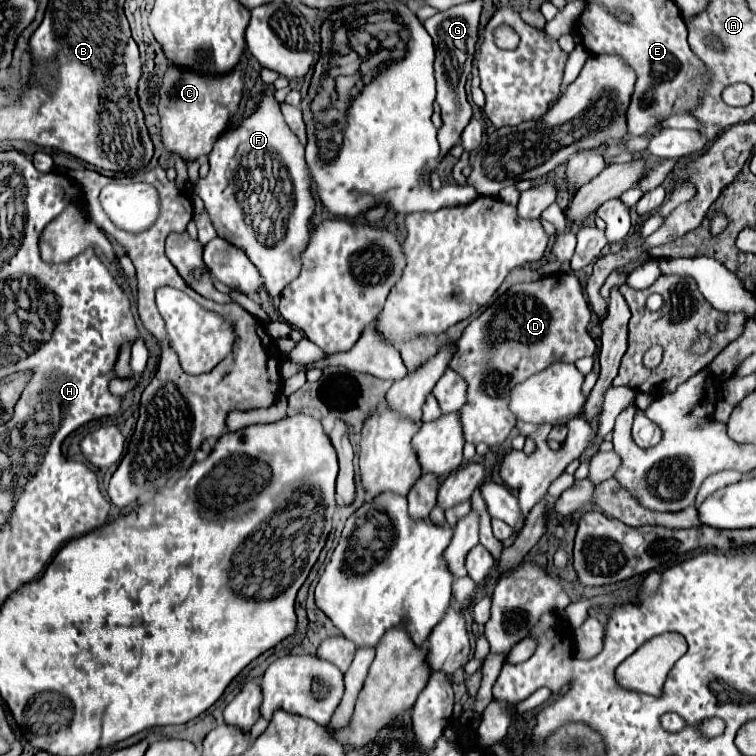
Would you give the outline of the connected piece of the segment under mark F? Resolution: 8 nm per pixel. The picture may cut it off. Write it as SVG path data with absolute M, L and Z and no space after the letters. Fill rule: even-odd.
M266 96L255 112L238 128L228 130L220 136L210 152L210 172L206 178L198 178L192 192L204 200L206 212L218 236L242 248L250 262L258 268L270 298L280 296L292 278L300 274L300 254L308 246L308 220L314 212L314 196L310 194L310 172L304 162L304 146L298 142L294 132L286 126L280 106L274 96Z

